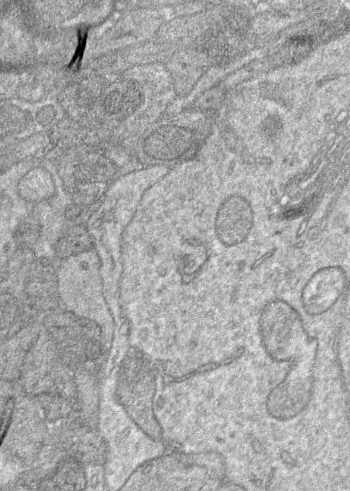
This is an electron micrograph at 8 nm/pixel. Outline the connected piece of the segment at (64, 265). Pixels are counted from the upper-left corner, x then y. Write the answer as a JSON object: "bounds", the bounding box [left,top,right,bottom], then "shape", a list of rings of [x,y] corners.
{"bounds":[57,249,114,348],"shape":[[[90,249],[59,261],[57,287],[60,307],[79,319],[89,319],[98,324],[102,332],[104,346],[109,348],[113,341],[114,319],[103,295],[100,275],[100,258],[95,249]]]}

